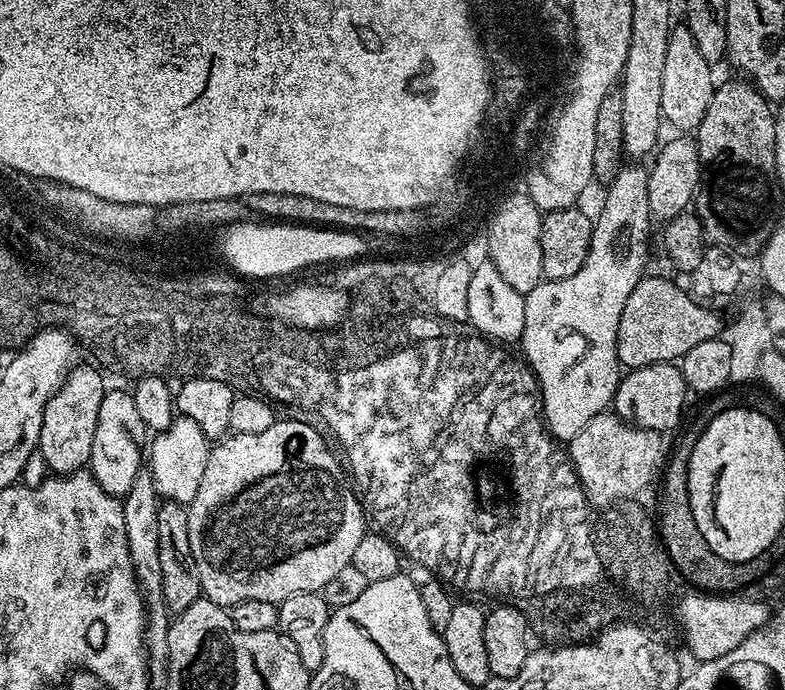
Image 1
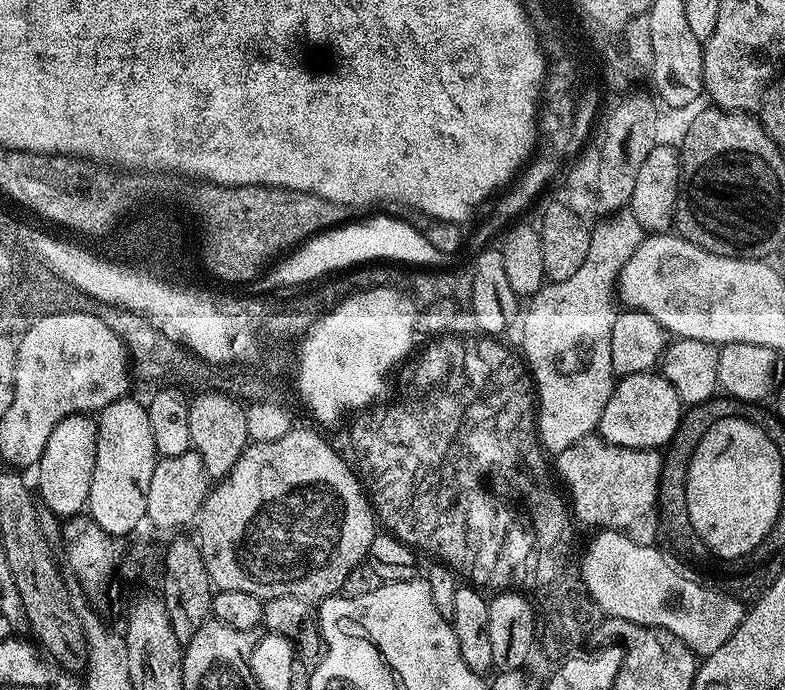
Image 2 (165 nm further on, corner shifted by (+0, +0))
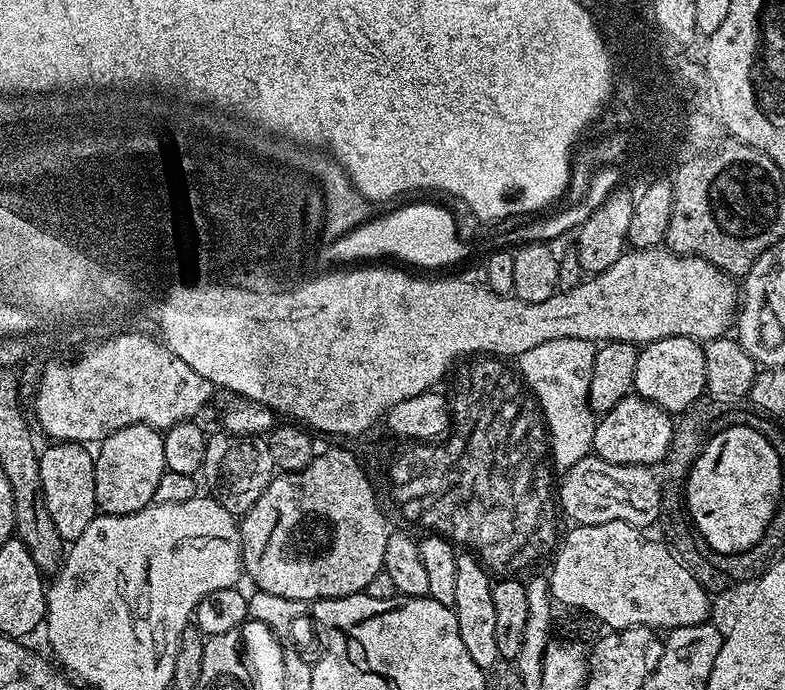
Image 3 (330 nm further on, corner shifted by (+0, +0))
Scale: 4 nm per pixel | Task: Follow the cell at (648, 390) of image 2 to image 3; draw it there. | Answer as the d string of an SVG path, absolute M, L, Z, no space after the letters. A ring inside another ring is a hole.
M630 394L596 421L592 452L606 462L615 464L659 465L670 450L674 420L654 402Z

